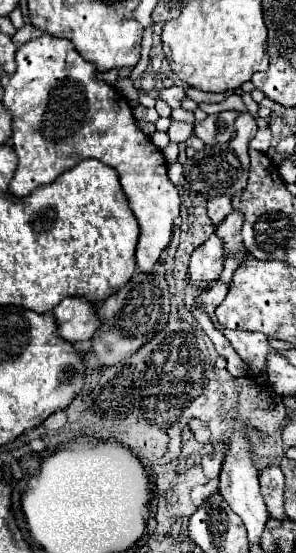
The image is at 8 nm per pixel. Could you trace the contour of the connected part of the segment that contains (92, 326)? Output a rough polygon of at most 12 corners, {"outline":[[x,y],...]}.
{"outline":[[64,298],[54,310],[64,342],[90,340],[98,316],[86,298]]}

